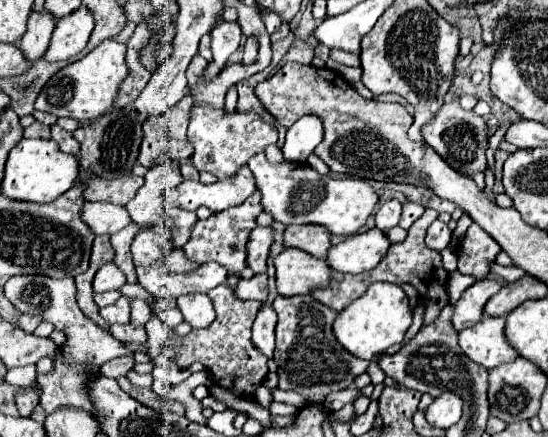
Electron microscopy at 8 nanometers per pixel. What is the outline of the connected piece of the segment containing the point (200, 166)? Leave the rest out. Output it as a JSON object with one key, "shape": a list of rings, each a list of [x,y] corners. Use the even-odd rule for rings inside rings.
{"shape":[[[198,54],[192,58],[188,66],[188,94],[194,98],[192,110],[190,110],[190,126],[188,126],[188,138],[194,144],[192,154],[192,166],[198,172],[210,172],[218,180],[230,178],[236,168],[244,166],[250,156],[262,152],[266,146],[276,144],[278,141],[278,130],[274,124],[264,122],[256,112],[232,112],[228,114],[224,110],[224,94],[232,86],[232,82],[240,82],[252,74],[256,74],[254,64],[234,64],[226,66],[214,80],[202,80],[200,76],[206,70],[206,60]]]}

